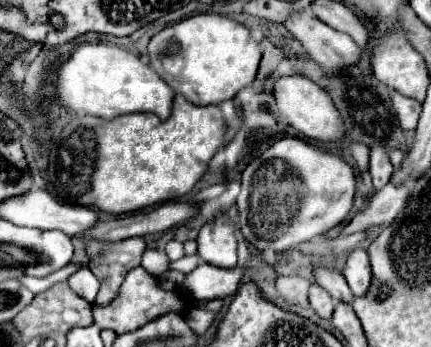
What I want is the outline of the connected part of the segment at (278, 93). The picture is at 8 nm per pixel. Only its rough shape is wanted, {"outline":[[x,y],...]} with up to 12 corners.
{"outline":[[302,74],[272,76],[288,124],[314,140],[338,140],[342,118],[328,92]]}

